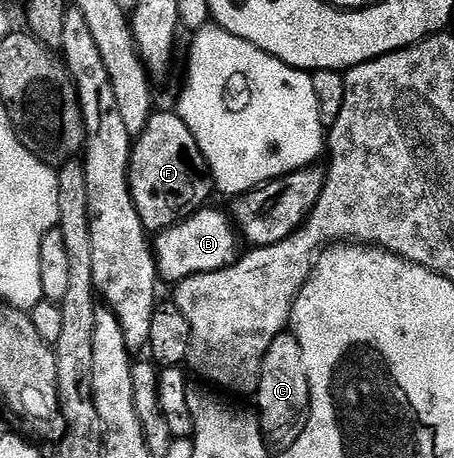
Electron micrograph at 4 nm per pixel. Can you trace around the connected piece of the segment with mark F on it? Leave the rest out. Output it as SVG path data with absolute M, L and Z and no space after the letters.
M154 110L153 116L147 121L147 129L143 129L143 133L136 136L133 151L129 154L129 188L141 223L149 233L166 231L168 227L181 223L212 200L209 198L215 195L213 172L209 170L207 161L199 149L199 141L195 141L195 133L187 129L176 110Z

